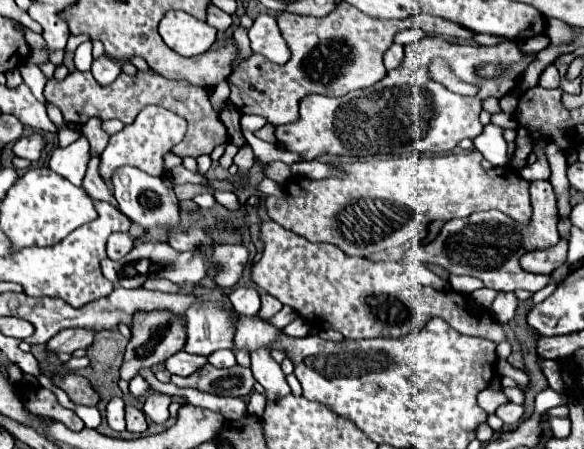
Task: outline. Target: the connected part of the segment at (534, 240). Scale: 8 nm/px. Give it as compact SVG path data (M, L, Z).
M533 180L529 184L529 194L531 194L531 204L533 204L533 218L531 218L529 224L519 226L515 220L511 220L509 216L505 216L499 210L485 210L485 212L475 212L467 218L453 218L453 220L443 224L441 232L435 236L433 242L421 246L423 256L425 256L423 262L439 264L451 274L465 274L465 276L479 278L479 280L483 280L483 284L487 288L493 288L493 290L499 290L499 292L517 290L519 288L519 258L529 250L549 248L549 246L555 246L559 242L559 234L557 234L559 214L551 182L549 180Z

